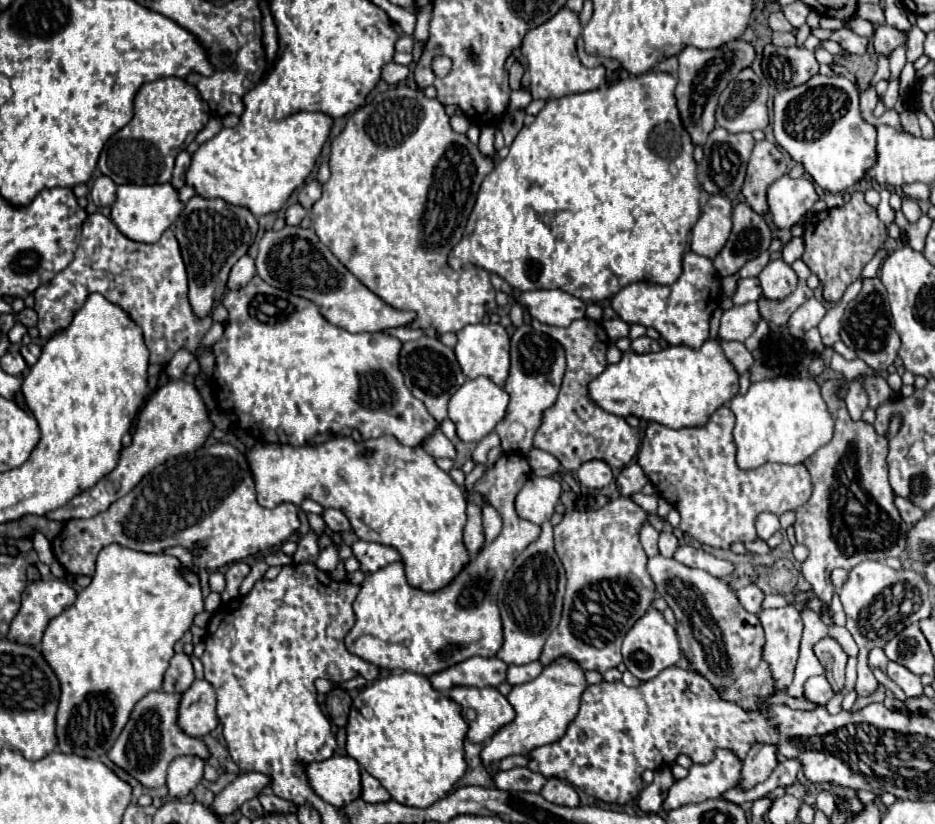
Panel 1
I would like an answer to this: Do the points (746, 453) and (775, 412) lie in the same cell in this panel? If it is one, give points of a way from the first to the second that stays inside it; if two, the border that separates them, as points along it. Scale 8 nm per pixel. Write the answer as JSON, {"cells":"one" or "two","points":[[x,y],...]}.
{"cells":"one","points":[[743,452]]}

